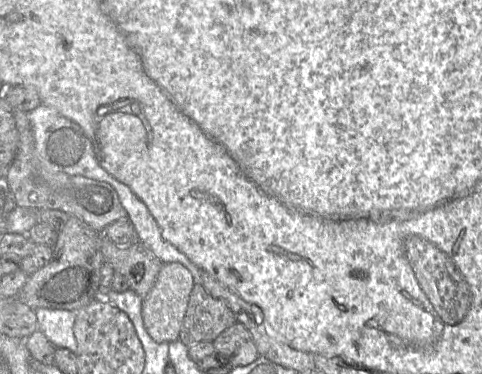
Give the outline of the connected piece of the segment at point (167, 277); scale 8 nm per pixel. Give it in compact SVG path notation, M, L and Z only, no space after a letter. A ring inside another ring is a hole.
M178 262L165 263L149 293L142 299L142 318L146 331L157 343L173 342L179 338L187 310L190 293L194 286L191 272Z

